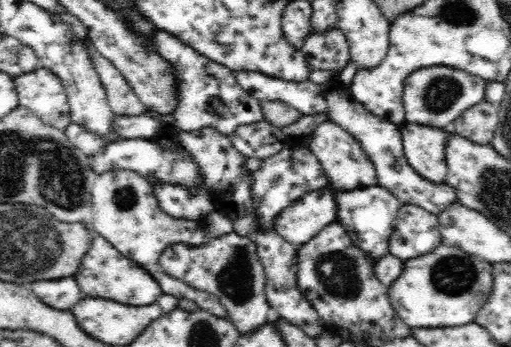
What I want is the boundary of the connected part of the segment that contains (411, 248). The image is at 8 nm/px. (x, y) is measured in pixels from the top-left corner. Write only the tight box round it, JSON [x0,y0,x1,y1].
[389,204,441,261]

